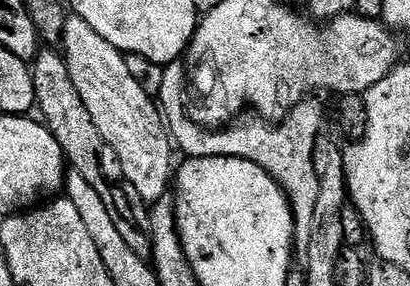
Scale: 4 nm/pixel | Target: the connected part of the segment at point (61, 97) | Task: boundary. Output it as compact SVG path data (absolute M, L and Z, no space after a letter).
M43 48L30 63L33 84L35 85L35 105L42 121L53 132L57 144L61 144L63 155L71 170L81 172L89 185L105 200L105 208L109 208L109 216L113 216L113 224L117 224L117 232L121 232L125 244L137 252L137 256L150 259L151 256L151 211L148 202L141 192L129 184L125 176L125 168L121 168L121 160L107 141L97 132L97 124L93 124L93 116L89 116L89 108L85 108L85 100L81 100L81 92L73 84L73 76L69 76L67 60L55 48Z

